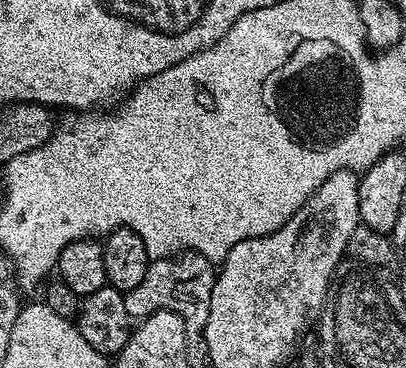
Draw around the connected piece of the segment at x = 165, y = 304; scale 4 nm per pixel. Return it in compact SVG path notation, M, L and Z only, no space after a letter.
M184 252L176 256L155 259L148 266L148 274L132 290L124 293L124 306L131 318L145 318L154 312L175 312L184 318L187 349L201 349L212 302L215 265L198 252Z

